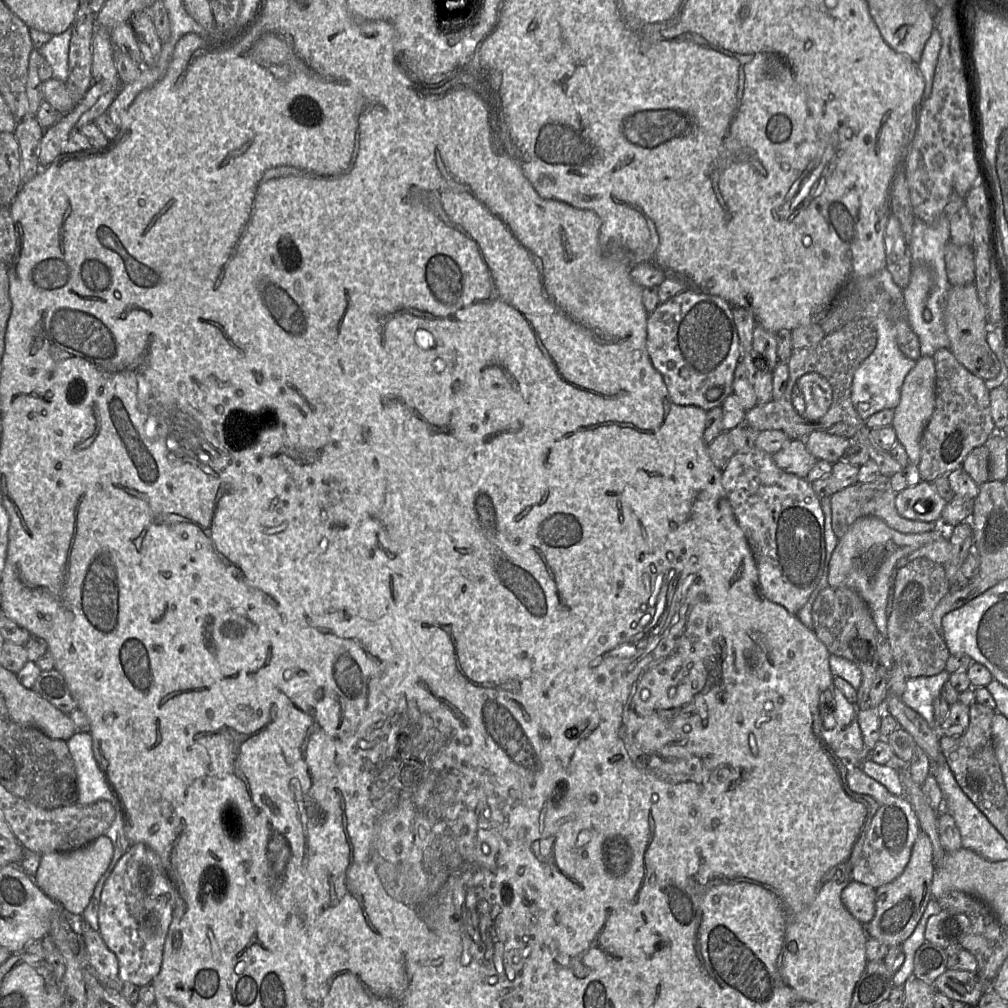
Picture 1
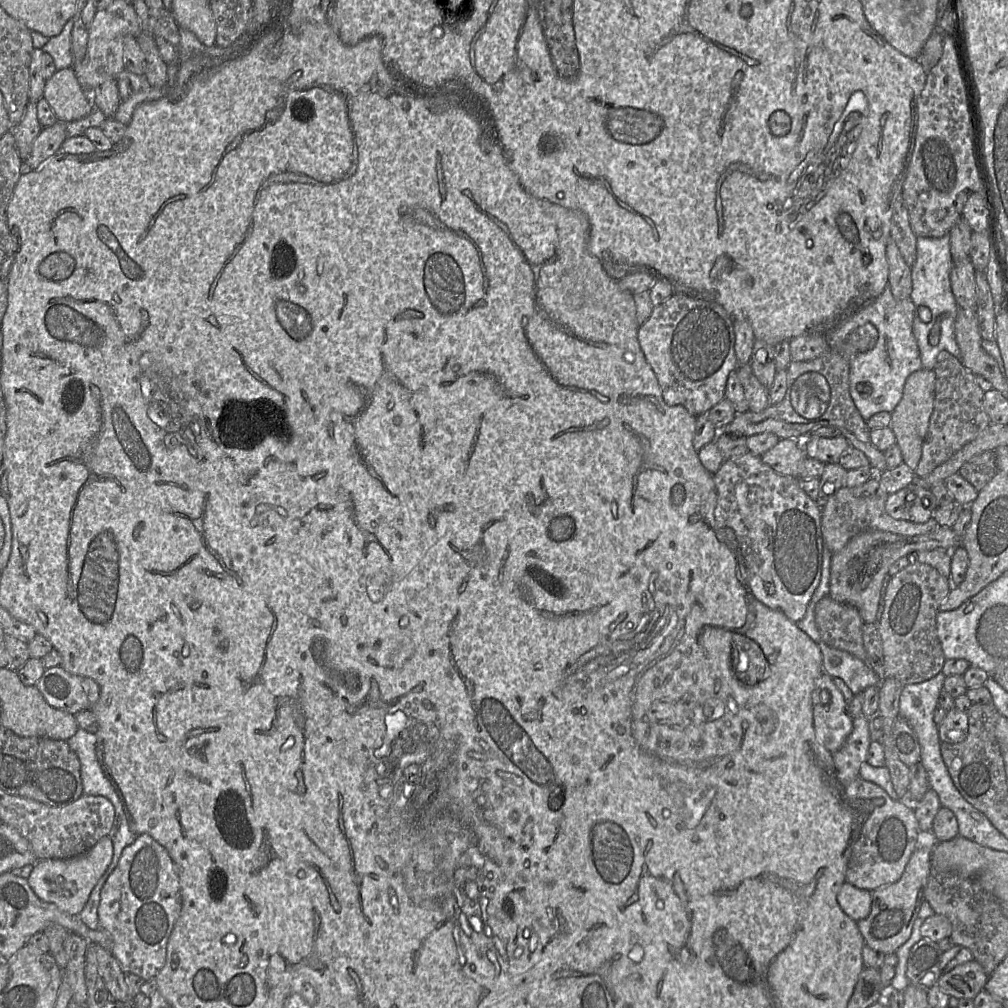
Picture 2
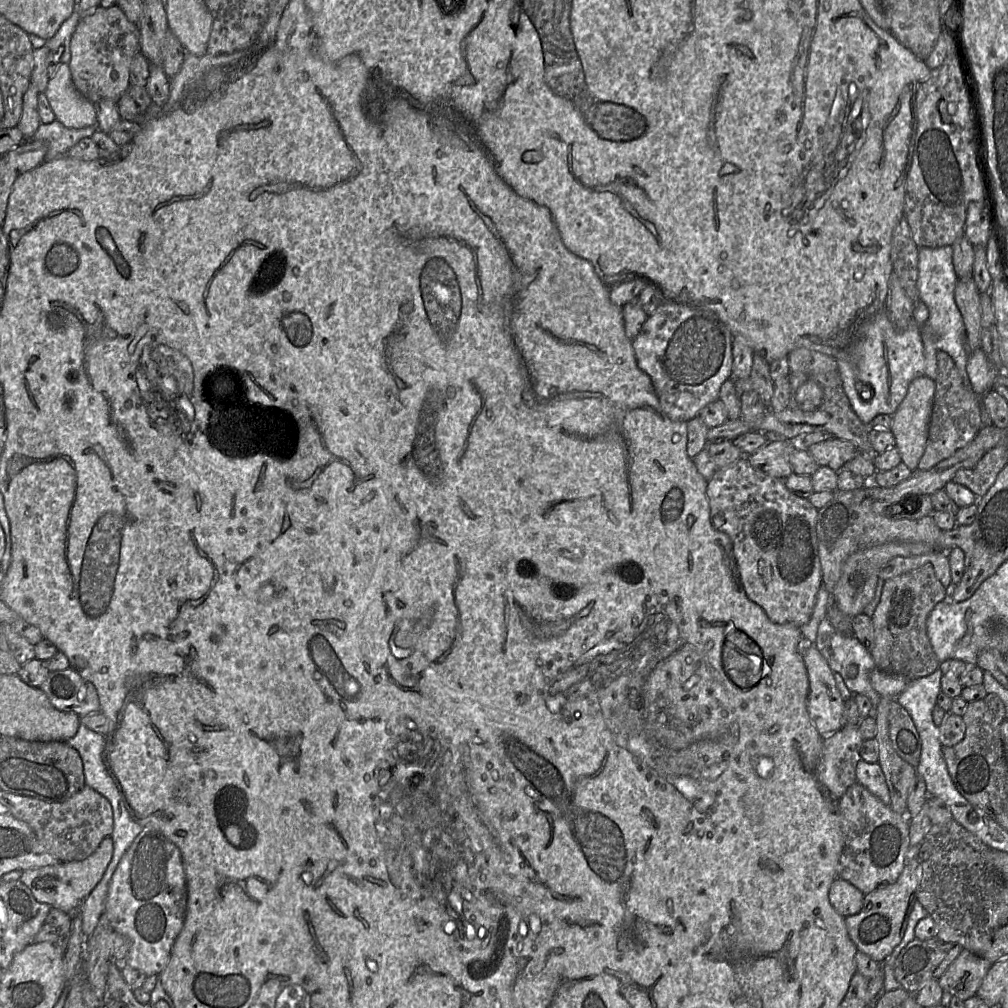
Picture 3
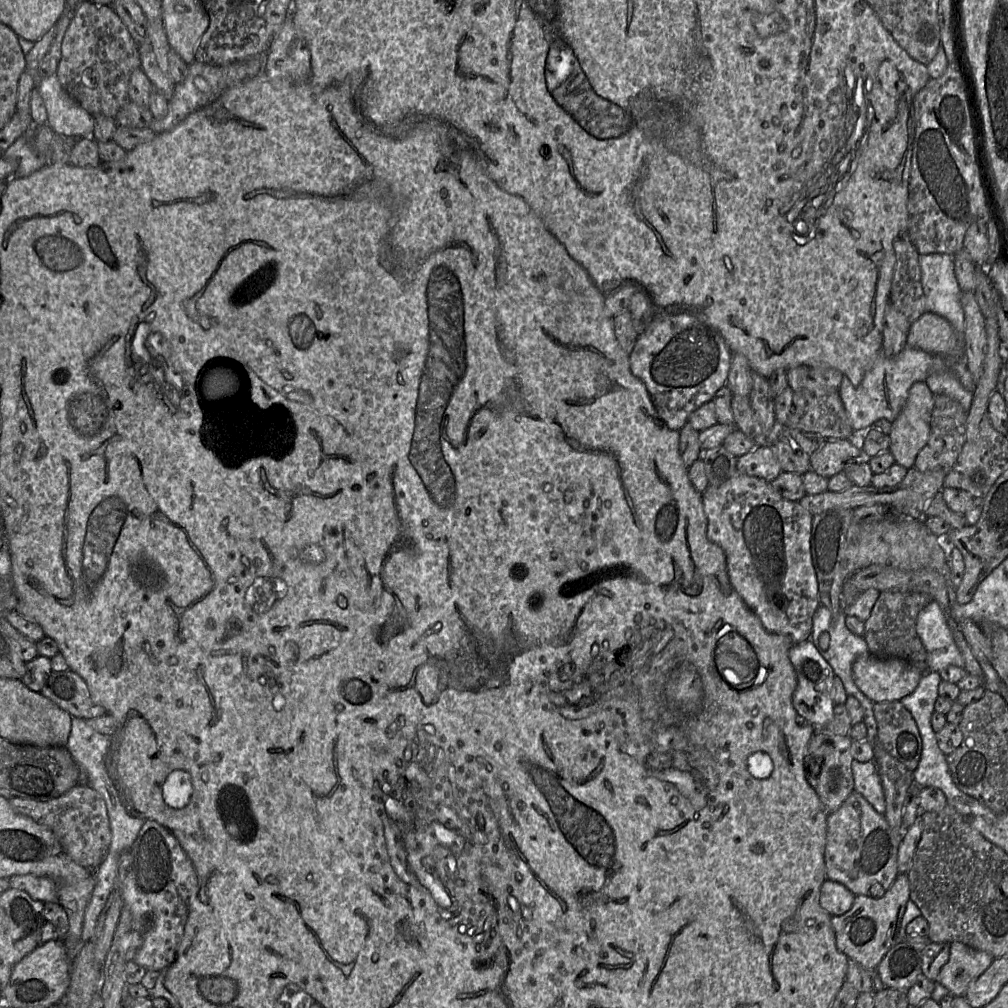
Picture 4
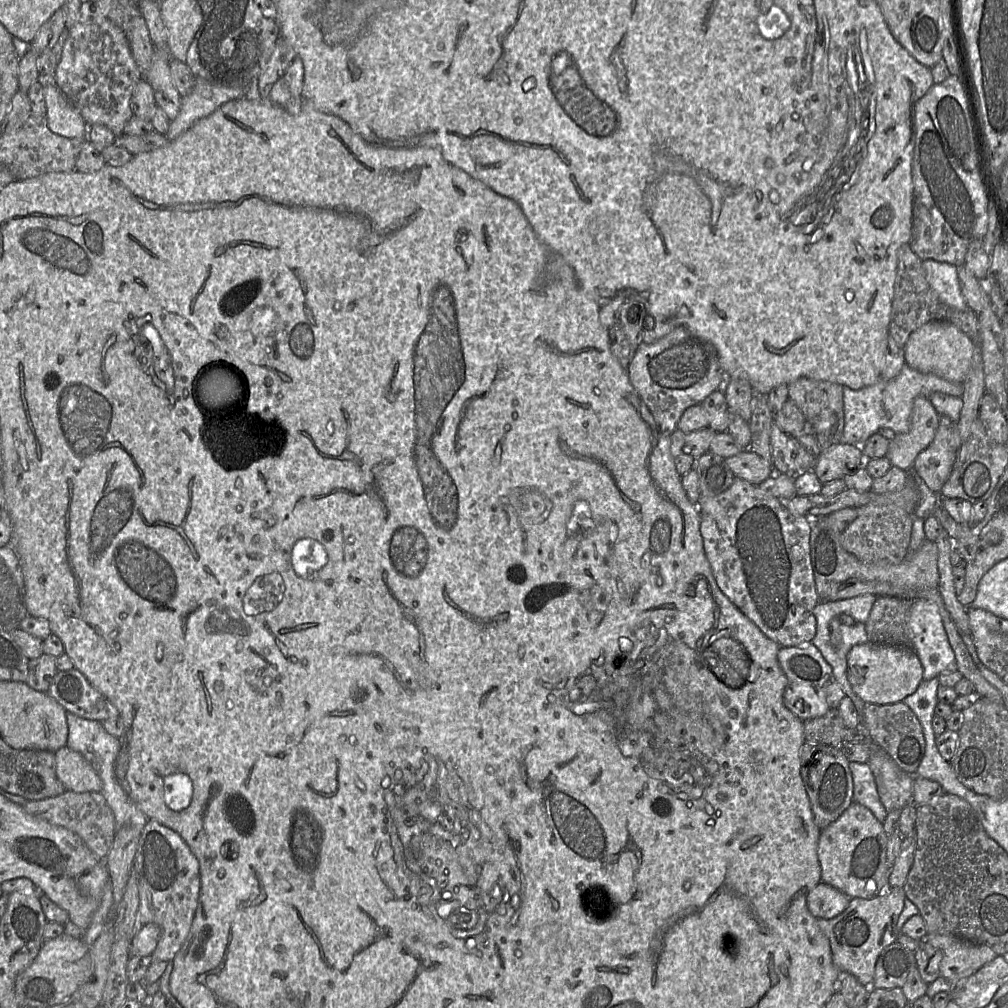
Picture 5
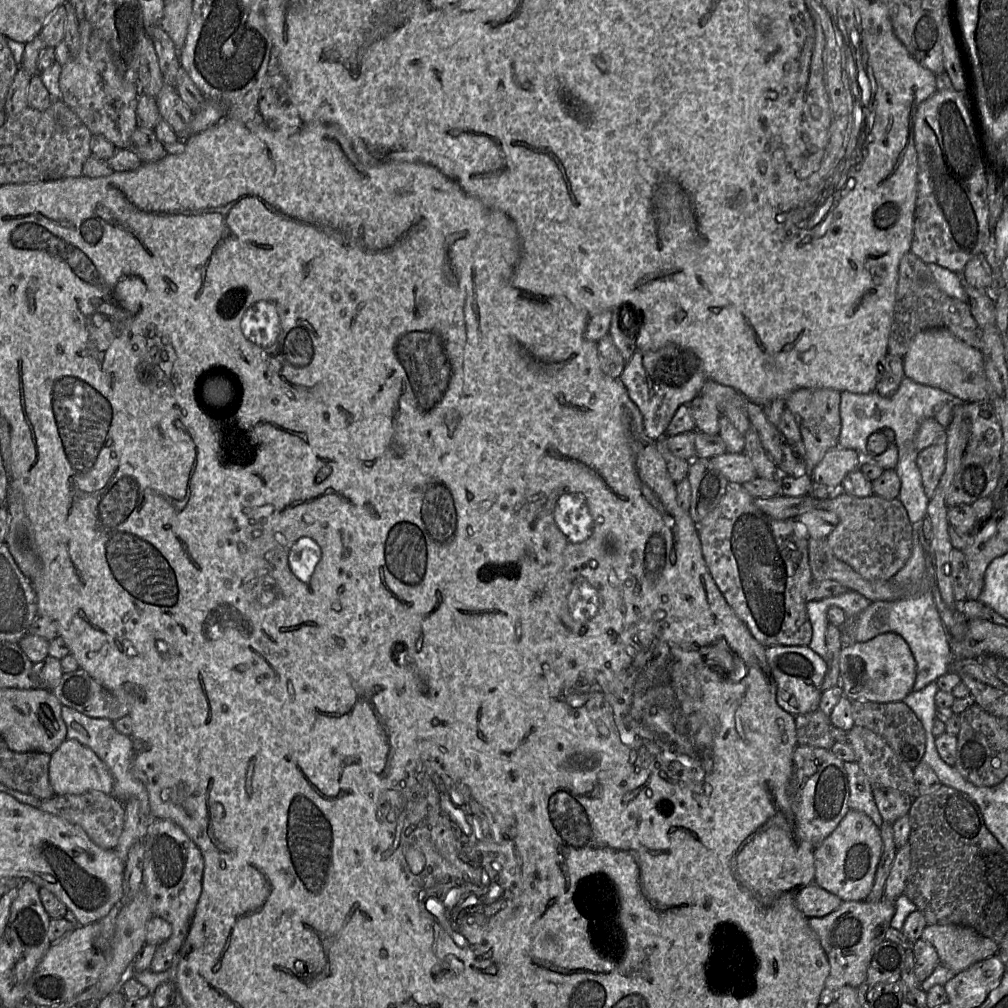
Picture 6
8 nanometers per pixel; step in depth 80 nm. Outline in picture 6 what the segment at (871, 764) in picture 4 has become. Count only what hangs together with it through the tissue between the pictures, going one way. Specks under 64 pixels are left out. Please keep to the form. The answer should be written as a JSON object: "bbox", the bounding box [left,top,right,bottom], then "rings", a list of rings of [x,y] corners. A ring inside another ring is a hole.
{"bbox":[844,761,884,827],"rings":[[[856,761],[845,762],[844,766],[848,774],[850,786],[850,809],[865,813],[878,827],[881,827],[884,821],[875,803],[871,782]]]}

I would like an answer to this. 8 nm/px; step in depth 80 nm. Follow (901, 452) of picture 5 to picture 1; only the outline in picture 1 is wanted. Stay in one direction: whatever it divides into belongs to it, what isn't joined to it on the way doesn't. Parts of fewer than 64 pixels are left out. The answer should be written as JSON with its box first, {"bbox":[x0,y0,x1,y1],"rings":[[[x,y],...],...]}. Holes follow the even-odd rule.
{"bbox":[892,356,936,466],"rings":[[[921,356],[915,367],[908,373],[902,385],[900,403],[894,409],[892,427],[895,430],[898,442],[901,443],[908,455],[909,463],[918,466],[920,463],[920,440],[932,416],[936,400],[936,369],[934,356]]]}

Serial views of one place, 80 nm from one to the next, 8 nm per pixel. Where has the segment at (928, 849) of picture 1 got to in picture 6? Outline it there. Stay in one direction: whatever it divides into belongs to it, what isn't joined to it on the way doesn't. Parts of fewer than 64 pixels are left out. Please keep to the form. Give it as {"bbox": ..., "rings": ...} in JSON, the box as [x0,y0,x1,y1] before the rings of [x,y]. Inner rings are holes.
{"bbox":[808,899,895,998],"rings":[[[886,899],[843,901],[838,909],[824,917],[808,918],[809,925],[818,935],[830,964],[830,973],[825,982],[827,997],[831,998],[832,994],[845,985],[857,988],[866,981],[873,949],[879,941],[886,940],[884,933],[891,927],[895,912],[895,901]]]}

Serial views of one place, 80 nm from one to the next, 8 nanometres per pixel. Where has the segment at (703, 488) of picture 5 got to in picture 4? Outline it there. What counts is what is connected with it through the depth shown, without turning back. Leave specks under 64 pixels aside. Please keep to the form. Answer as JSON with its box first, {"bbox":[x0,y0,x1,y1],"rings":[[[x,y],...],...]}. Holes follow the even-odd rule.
{"bbox":[702,445,737,486],"rings":[[[722,445],[702,451],[702,458],[705,465],[705,472],[708,484],[711,486],[720,486],[732,477],[737,471],[737,458],[728,452]]]}

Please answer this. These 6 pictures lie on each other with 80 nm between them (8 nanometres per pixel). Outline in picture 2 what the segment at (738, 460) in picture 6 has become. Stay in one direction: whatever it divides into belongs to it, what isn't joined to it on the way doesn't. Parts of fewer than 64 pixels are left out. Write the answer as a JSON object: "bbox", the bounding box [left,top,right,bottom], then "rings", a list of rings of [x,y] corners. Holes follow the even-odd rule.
{"bbox":[761,438,806,478],"rings":[[[788,438],[780,439],[774,447],[761,455],[761,460],[779,474],[799,478],[800,463],[806,457],[806,452],[797,446],[797,442]]]}

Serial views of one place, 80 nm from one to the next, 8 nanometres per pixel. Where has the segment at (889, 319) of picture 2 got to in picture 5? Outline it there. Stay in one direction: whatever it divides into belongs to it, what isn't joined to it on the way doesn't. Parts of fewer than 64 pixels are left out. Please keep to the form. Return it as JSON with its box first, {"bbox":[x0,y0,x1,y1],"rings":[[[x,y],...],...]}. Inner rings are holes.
{"bbox":[841,363,964,446],"rings":[[[905,363],[893,379],[882,379],[859,390],[843,386],[844,432],[841,442],[861,446],[883,427],[892,429],[896,434],[909,432],[914,399],[920,395],[929,397],[935,392],[962,397],[964,385],[947,381],[934,374],[919,372]]]}

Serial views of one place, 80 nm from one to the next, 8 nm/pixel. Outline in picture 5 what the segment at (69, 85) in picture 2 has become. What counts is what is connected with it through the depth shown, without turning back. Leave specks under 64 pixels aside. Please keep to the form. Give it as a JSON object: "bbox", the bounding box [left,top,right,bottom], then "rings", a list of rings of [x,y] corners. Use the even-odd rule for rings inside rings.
{"bbox":[43,85,89,138],"rings":[[[57,85],[43,86],[49,129],[67,138],[87,137],[89,126]]]}

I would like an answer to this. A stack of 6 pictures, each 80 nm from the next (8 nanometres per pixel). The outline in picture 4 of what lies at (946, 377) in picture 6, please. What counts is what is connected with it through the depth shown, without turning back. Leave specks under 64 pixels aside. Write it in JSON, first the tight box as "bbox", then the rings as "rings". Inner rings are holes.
{"bbox":[906,312,963,357],"rings":[[[933,312],[924,313],[911,324],[906,346],[943,357],[957,357],[963,352],[959,336],[952,325]]]}

